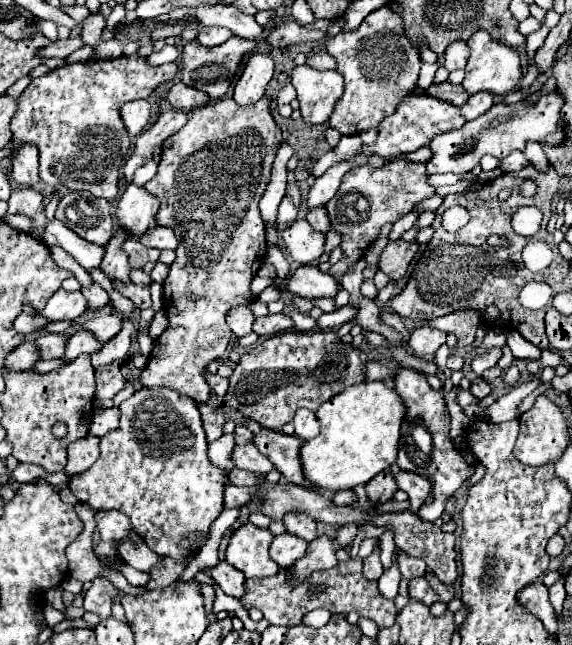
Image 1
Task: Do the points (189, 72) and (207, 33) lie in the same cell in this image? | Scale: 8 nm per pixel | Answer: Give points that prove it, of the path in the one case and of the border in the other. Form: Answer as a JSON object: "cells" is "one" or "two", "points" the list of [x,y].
{"cells":"two","points":[[197,39],[205,47],[213,48],[214,46],[224,44],[233,35]]}

